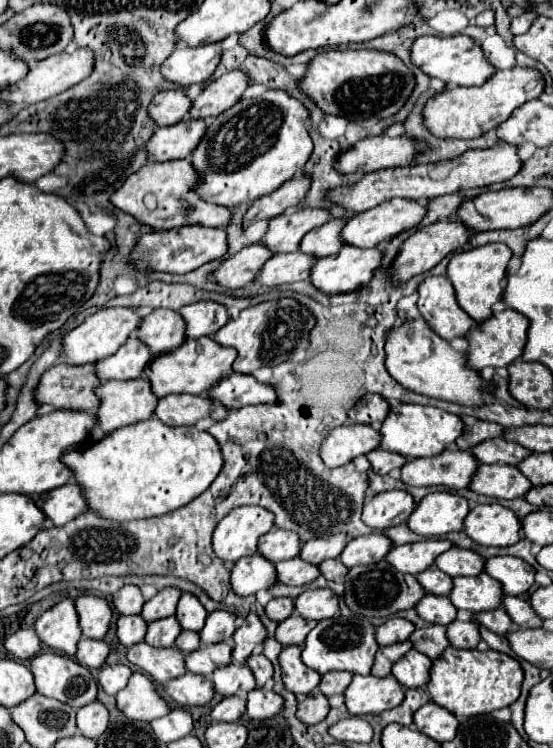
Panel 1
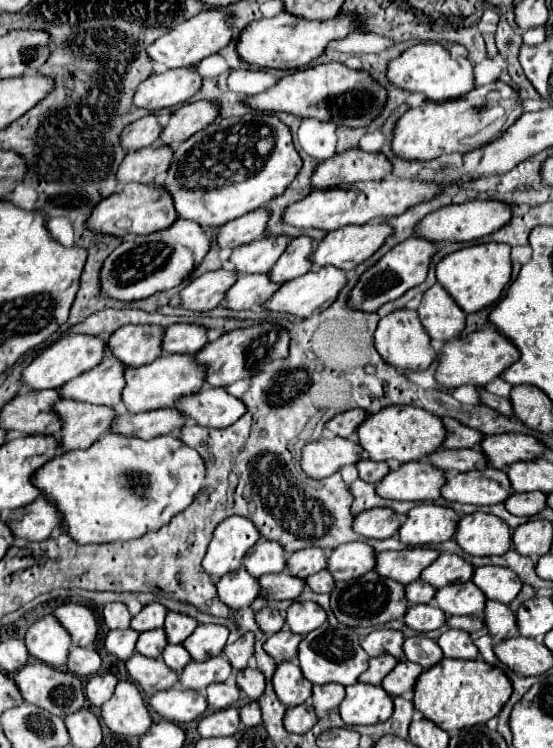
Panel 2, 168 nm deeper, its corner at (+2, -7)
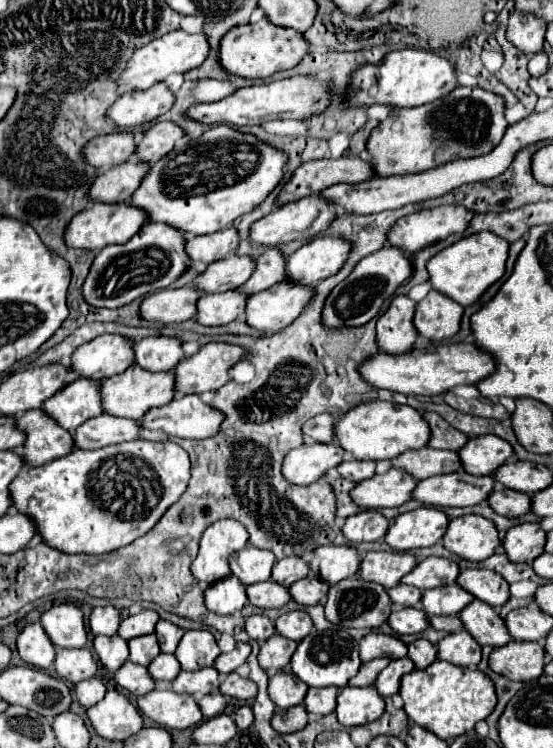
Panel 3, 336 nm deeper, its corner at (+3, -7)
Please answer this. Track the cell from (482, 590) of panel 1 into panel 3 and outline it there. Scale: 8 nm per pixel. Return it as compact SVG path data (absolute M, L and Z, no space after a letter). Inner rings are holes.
M458 584L438 586L438 588L432 588L432 590L424 590L424 594L422 594L422 610L428 616L458 614L472 600L474 600L474 596L470 596L466 590L458 588Z

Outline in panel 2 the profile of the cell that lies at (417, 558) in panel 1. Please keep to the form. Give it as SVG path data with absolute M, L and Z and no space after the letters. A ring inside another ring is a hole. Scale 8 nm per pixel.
M405 548L401 552L381 552L377 554L377 572L385 578L393 578L401 584L415 582L421 572L433 564L439 556L439 550L433 548Z

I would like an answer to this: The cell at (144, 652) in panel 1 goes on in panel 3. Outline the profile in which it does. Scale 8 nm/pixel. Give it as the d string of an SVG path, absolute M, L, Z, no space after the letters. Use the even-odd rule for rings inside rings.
M126 662L114 672L116 686L128 690L134 696L144 696L146 692L154 690L154 680L148 676L148 670L144 666Z

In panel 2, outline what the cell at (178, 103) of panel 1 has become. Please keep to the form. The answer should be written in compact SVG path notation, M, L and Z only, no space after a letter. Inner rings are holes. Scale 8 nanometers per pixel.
M147 114L139 120L135 120L133 124L129 124L123 134L121 134L121 144L127 150L137 150L137 148L145 148L147 144L155 144L159 142L159 136L163 132L163 126L159 124L155 114Z

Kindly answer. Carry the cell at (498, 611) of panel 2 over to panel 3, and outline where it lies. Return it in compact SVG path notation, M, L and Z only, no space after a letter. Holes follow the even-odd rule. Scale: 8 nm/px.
M472 600L460 614L458 618L462 618L462 626L466 632L470 632L470 636L474 636L474 640L480 646L504 646L510 642L508 630L504 620L498 616L498 612L484 604L482 600Z

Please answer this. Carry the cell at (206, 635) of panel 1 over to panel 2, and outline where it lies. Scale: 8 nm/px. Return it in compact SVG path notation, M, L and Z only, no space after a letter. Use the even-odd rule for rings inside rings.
M199 624L193 634L183 642L193 660L207 660L219 656L225 648L229 630L221 624Z

